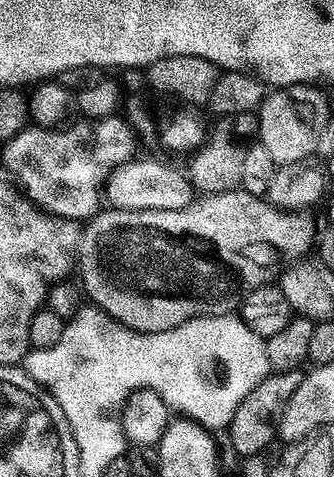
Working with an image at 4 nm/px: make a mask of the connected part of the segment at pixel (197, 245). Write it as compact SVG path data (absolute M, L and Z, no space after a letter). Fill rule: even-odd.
M242 190L203 194L181 210L100 210L79 233L77 273L83 279L81 288L94 307L134 332L164 332L193 318L226 316L234 313L250 292L264 287L271 275L272 279L288 264L302 261L310 248L312 251L317 228L303 216L278 210L264 197ZM211 259L227 276L215 272Z

